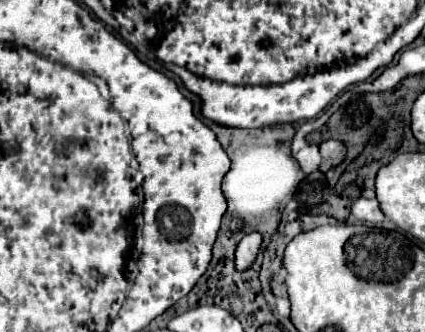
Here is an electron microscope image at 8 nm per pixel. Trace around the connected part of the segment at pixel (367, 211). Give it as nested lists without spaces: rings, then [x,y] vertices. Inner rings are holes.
[[[358,197],[352,205],[352,215],[364,223],[380,223],[386,219],[386,215],[380,209],[380,203],[376,199]]]

